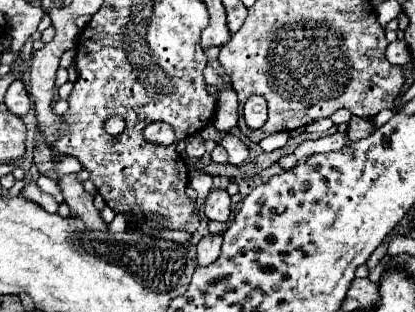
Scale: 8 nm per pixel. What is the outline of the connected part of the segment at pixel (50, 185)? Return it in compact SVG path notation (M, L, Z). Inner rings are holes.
M39 176L39 180L37 180L37 186L39 186L39 190L41 192L45 192L45 194L51 194L59 204L63 202L63 194L61 194L61 186L59 186L59 182L57 180L51 180L51 178L45 178L45 176Z

